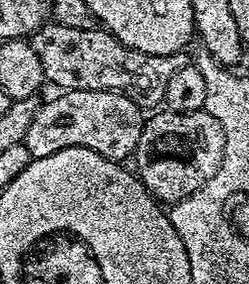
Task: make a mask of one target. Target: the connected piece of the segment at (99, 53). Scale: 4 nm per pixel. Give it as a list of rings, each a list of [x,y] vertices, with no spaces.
[[[49,20],[32,32],[30,40],[34,52],[42,62],[45,82],[52,84],[53,81],[58,87],[57,90],[124,93],[144,111],[155,110],[158,103],[163,102],[170,75],[174,75],[178,67],[186,67],[190,63],[190,57],[187,57],[187,52],[184,51],[165,57],[140,53],[128,45],[123,45],[103,27],[62,27],[62,23]]]

